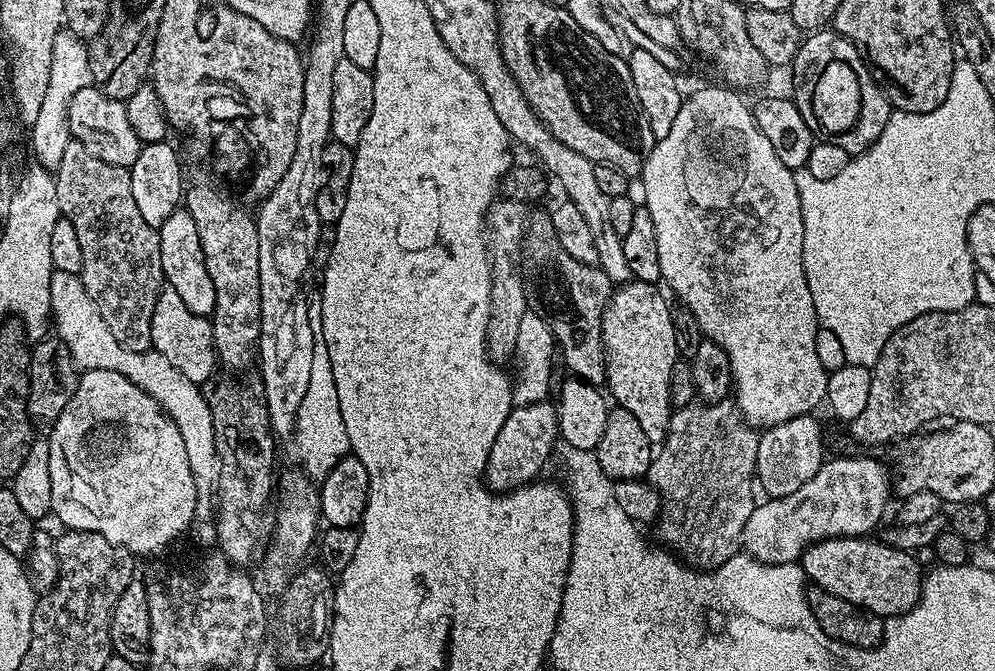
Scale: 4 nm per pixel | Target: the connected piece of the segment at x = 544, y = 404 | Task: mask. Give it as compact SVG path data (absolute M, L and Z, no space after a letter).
M545 398L533 404L516 404L506 422L502 422L502 430L498 430L494 446L490 446L488 461L484 467L483 481L493 492L513 492L515 488L539 477L536 475L543 470L552 447L558 444L560 434L556 404L550 401L551 399Z

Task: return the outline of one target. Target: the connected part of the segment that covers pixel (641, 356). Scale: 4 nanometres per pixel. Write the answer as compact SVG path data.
M641 280L621 283L613 291L602 314L604 379L611 399L630 410L653 446L664 442L674 411L670 398L670 370L678 358L672 308L656 284Z

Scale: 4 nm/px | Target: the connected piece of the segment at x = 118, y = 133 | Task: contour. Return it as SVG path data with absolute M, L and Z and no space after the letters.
M87 82L80 84L75 91L64 98L61 119L64 125L64 133L68 136L69 141L90 150L90 154L94 154L94 158L102 158L102 162L118 162L119 164L131 165L142 147L136 141L134 134L131 133L130 125L126 120L124 105L98 94L98 90L94 90L92 85Z

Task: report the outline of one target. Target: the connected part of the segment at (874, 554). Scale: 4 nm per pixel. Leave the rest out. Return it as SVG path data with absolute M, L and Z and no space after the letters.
M835 536L811 544L798 563L805 577L823 592L846 598L854 606L864 608L881 618L901 616L920 601L925 573L913 553L890 546L883 539L863 536Z

